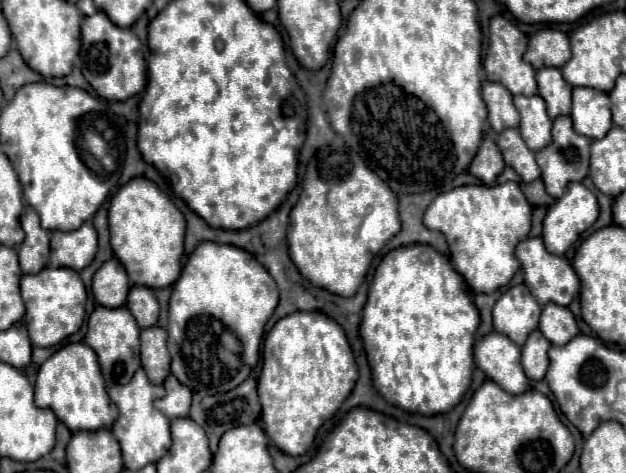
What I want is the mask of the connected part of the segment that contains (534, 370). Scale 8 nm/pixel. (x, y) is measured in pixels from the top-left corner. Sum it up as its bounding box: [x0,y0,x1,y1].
[521,330,551,380]

